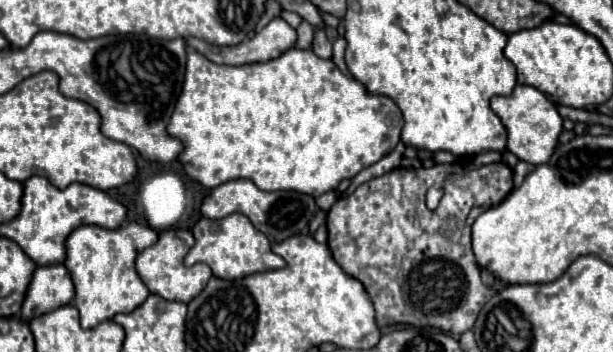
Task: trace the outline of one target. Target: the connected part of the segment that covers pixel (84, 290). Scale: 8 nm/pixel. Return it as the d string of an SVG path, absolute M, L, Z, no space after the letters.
M128 222L118 230L106 230L100 226L80 226L66 240L66 268L72 274L76 286L74 306L80 310L82 328L96 328L104 320L112 320L116 314L130 314L148 296L150 290L136 272L136 256L158 242L158 232L138 222Z

